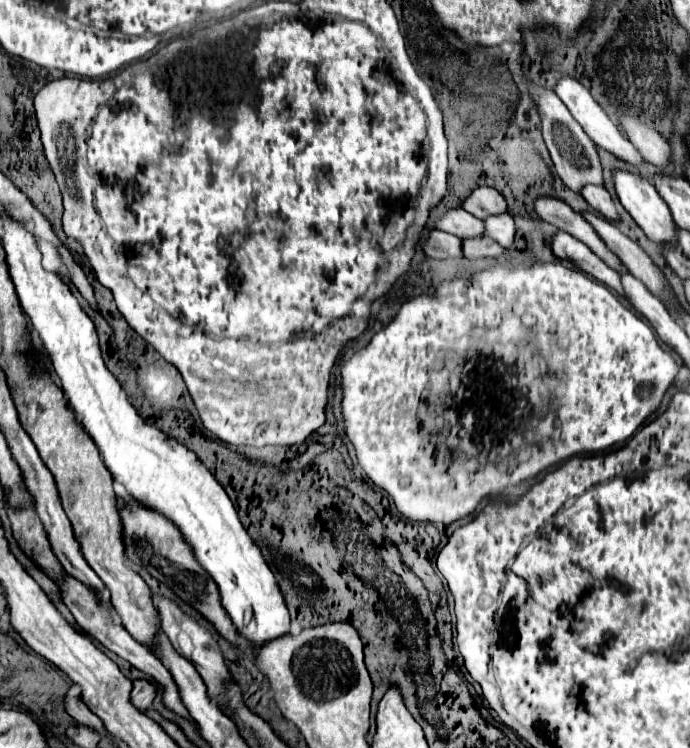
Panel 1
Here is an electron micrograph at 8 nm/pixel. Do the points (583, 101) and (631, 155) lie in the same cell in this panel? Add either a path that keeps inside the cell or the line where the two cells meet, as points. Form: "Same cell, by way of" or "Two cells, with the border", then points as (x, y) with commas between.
Same cell, by way of (603, 128)

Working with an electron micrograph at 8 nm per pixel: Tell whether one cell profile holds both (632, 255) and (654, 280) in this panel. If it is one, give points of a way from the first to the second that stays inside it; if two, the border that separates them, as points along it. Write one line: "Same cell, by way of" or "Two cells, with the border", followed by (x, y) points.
Same cell, by way of (643, 266)

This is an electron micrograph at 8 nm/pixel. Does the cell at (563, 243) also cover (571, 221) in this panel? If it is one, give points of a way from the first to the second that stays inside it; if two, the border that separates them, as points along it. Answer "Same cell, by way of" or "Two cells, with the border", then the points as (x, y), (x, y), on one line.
Two cells, with the border (558, 230), (564, 230), (572, 234), (577, 240), (584, 242), (611, 268), (616, 268)

